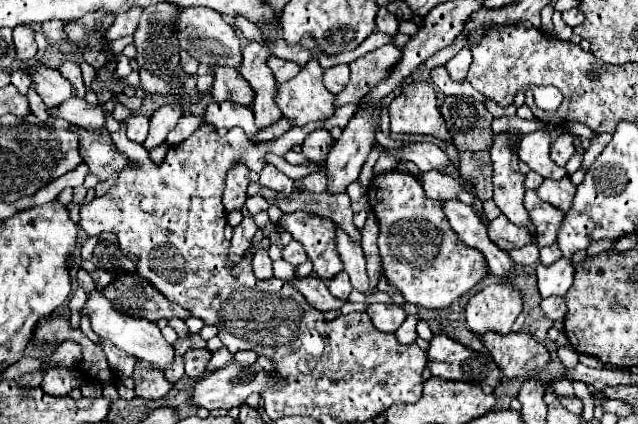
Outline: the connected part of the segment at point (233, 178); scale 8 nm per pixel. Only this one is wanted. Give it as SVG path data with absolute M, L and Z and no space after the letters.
M237 165L227 173L225 191L223 191L223 205L225 205L227 213L239 211L245 205L247 185L249 185L247 173L249 173L249 169L245 165Z

